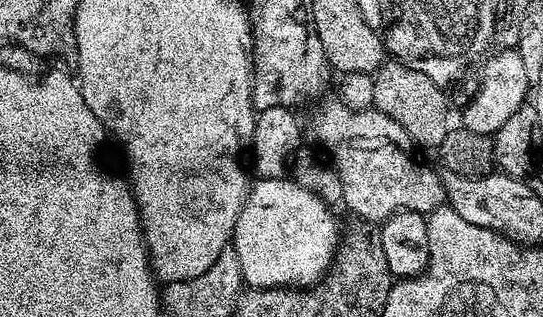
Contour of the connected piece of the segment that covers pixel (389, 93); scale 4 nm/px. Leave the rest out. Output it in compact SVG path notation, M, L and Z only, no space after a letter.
M397 60L383 61L373 75L374 105L406 133L411 143L419 142L422 146L436 148L444 136L452 129L450 106L446 103L447 91L437 86L424 72L416 72Z

